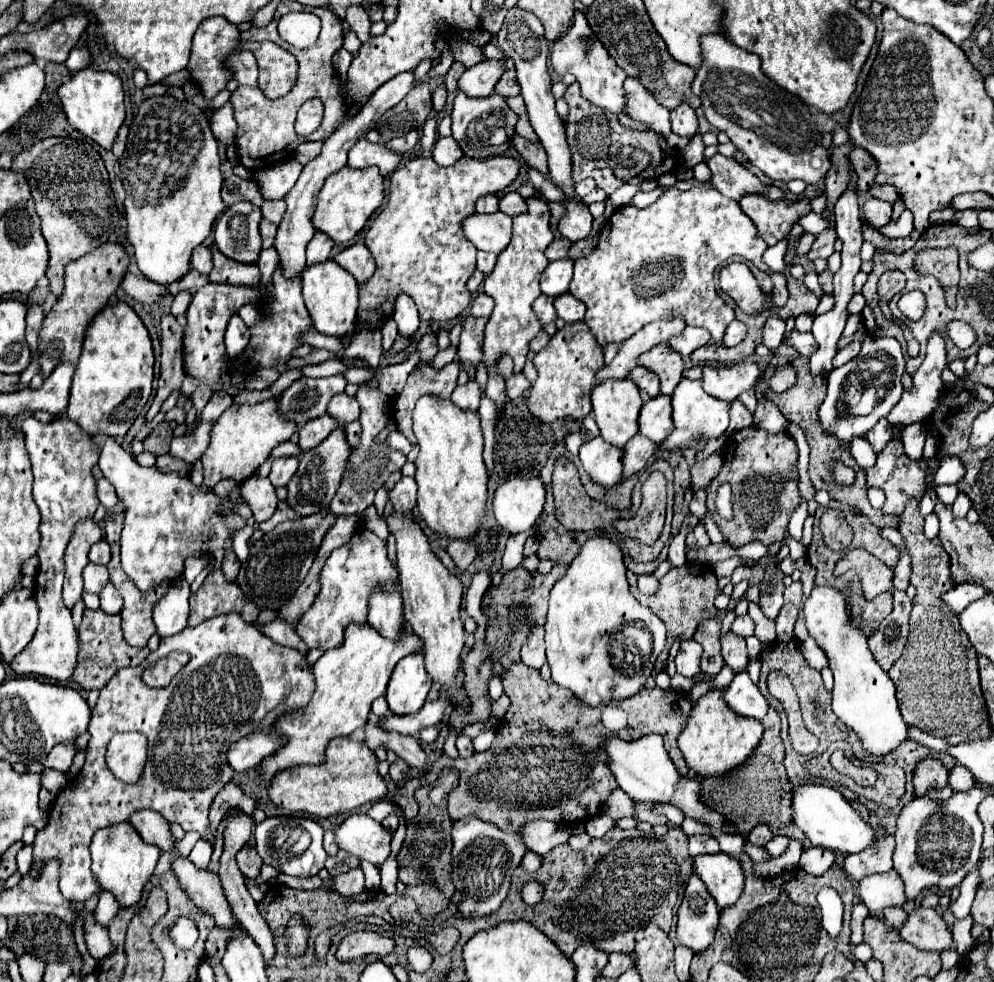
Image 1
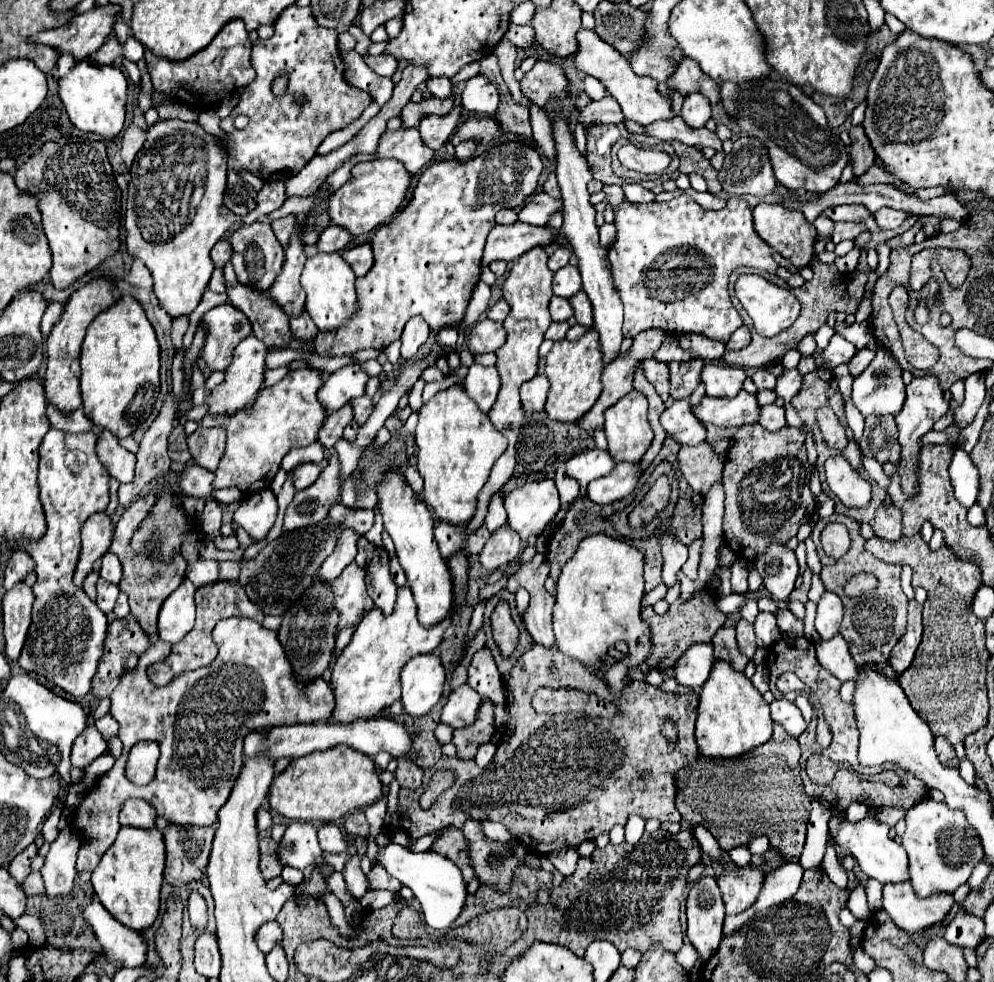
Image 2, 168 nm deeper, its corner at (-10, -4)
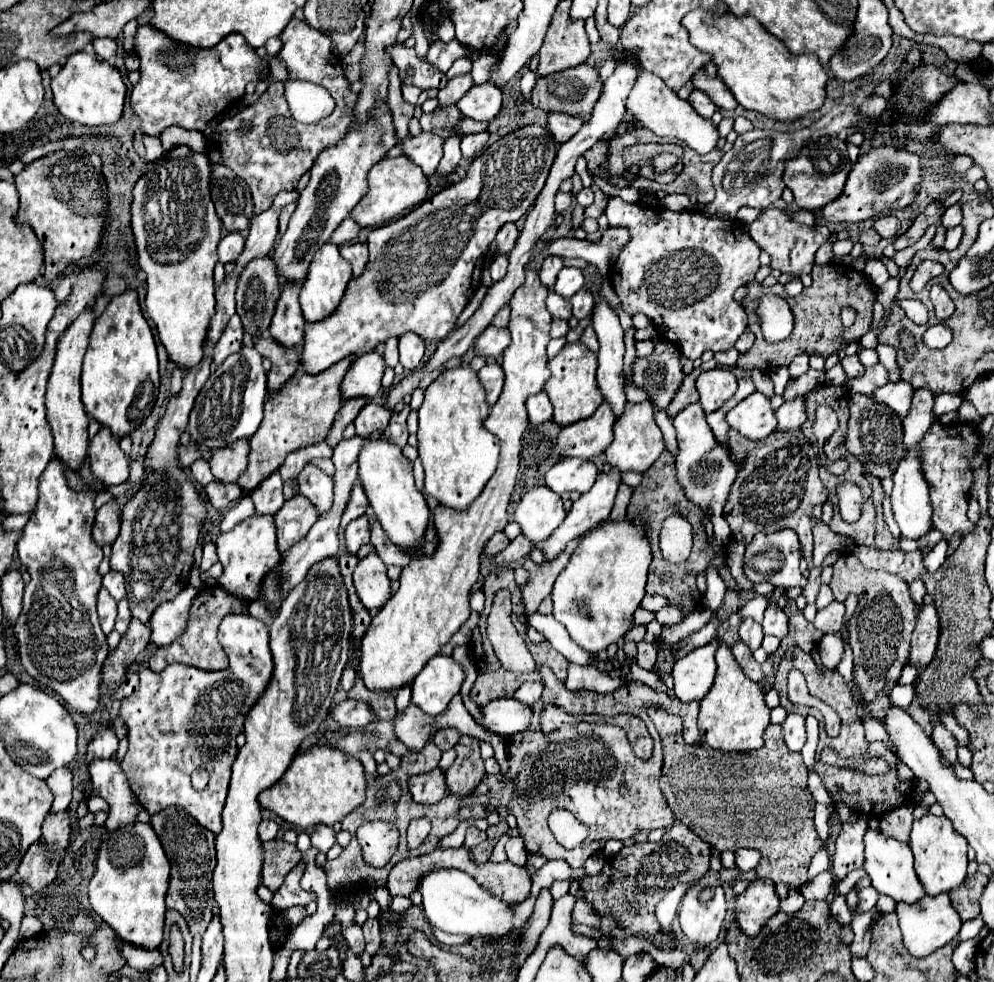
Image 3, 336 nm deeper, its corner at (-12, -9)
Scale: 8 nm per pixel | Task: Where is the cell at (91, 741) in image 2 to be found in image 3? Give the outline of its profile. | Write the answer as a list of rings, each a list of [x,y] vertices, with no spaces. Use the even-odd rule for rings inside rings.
[[[101,730],[99,734],[93,736],[93,740],[87,744],[87,754],[85,754],[85,760],[87,762],[93,762],[93,760],[105,760],[105,758],[111,758],[117,750],[117,736],[113,730]]]

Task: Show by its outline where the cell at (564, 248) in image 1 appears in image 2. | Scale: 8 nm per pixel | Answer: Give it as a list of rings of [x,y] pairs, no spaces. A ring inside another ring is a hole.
[[[559,247],[557,251],[551,253],[547,265],[549,265],[549,269],[555,273],[555,271],[559,271],[561,267],[565,267],[565,265],[569,263],[569,257],[571,257],[571,249],[567,249],[567,247]]]

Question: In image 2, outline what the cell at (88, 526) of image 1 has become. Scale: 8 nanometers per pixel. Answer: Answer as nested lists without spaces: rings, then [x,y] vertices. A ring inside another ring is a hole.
[[[95,513],[89,517],[83,525],[81,537],[83,537],[83,549],[81,549],[81,559],[77,565],[75,573],[75,585],[81,587],[83,579],[91,571],[91,565],[95,559],[103,557],[109,551],[111,539],[113,539],[113,523],[107,513]]]

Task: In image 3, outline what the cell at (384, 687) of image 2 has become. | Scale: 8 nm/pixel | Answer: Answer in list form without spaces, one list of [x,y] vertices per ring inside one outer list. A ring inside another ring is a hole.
[[[525,270],[525,284],[515,292],[515,296],[511,298],[513,302],[509,304],[511,344],[503,352],[501,364],[505,372],[505,386],[485,420],[485,428],[497,434],[501,440],[499,466],[479,498],[467,510],[463,510],[463,514],[455,514],[455,510],[447,510],[445,506],[439,506],[435,510],[435,530],[439,536],[439,546],[435,554],[411,560],[401,572],[401,586],[395,596],[387,602],[387,606],[379,610],[377,616],[373,616],[361,642],[361,658],[357,666],[363,684],[371,692],[391,696],[405,684],[413,682],[415,674],[419,674],[425,662],[439,654],[441,646],[451,640],[451,636],[471,614],[469,592],[479,576],[479,558],[483,546],[497,530],[503,530],[509,522],[507,504],[519,468],[521,436],[527,428],[525,400],[531,394],[541,392],[543,384],[549,378],[545,352],[553,320],[545,304],[549,292],[551,290],[541,284],[537,270]]]

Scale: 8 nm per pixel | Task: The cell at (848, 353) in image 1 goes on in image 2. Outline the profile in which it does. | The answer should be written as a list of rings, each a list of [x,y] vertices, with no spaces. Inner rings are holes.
[[[861,349],[855,353],[855,357],[849,361],[849,371],[851,371],[851,377],[859,377],[867,367],[869,363],[873,361],[875,357],[875,351],[871,349]]]

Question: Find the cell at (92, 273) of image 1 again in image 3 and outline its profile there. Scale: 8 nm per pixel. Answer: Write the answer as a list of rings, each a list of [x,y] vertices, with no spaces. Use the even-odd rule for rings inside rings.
[[[85,308],[69,324],[69,328],[61,334],[61,338],[57,342],[57,354],[55,354],[53,372],[51,372],[51,378],[47,382],[47,396],[45,396],[47,422],[51,424],[51,430],[53,430],[53,436],[55,436],[55,456],[61,458],[63,462],[67,462],[69,468],[73,468],[73,470],[77,470],[81,466],[81,462],[87,456],[87,446],[89,446],[89,438],[87,438],[89,418],[87,418],[83,402],[81,402],[79,378],[81,378],[83,354],[87,350],[89,334],[91,334],[93,324],[95,324],[95,310]]]

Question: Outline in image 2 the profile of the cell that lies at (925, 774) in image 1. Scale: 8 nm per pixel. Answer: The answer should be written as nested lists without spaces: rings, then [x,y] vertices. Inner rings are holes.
[[[943,735],[935,737],[935,751],[937,751],[941,763],[945,763],[949,767],[957,767],[959,765],[959,759],[955,755],[955,747],[947,741],[947,737],[943,737]]]

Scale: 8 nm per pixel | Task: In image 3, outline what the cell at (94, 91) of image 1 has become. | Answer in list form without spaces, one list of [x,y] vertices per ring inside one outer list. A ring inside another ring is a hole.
[[[93,50],[71,54],[61,72],[51,80],[53,102],[57,110],[69,120],[83,126],[113,126],[119,122],[125,104],[125,84],[117,68],[101,60]]]

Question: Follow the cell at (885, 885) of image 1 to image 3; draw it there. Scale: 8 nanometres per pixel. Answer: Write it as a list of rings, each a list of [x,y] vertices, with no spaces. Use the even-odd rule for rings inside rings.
[[[939,894],[937,898],[931,898],[931,896],[925,896],[921,898],[919,902],[915,904],[905,904],[905,902],[899,902],[895,906],[895,912],[899,916],[899,926],[901,926],[901,932],[903,932],[903,944],[905,948],[915,954],[915,956],[927,956],[931,952],[935,952],[937,948],[945,946],[951,938],[957,936],[959,928],[961,928],[961,920],[959,920],[959,914],[955,912],[955,908],[951,906],[951,900],[949,900],[949,894]]]

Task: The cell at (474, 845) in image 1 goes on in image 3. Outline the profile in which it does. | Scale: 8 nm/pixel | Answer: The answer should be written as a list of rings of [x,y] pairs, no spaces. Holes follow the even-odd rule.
[[[471,826],[471,828],[467,830],[467,836],[465,836],[463,846],[467,849],[470,849],[473,846],[477,846],[478,844],[486,840],[486,838],[487,838],[486,832],[477,830],[475,826]]]

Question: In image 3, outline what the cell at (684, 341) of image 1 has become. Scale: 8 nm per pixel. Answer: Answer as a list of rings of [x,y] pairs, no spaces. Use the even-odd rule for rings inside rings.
[[[731,348],[731,350],[725,350],[725,352],[717,352],[717,354],[715,354],[715,362],[717,362],[719,366],[733,368],[735,362],[737,362],[737,356],[739,356],[739,352],[737,352],[735,348]]]

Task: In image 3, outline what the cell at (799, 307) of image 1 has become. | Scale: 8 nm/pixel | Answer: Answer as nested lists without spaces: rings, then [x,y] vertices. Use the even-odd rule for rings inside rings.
[[[831,262],[831,264],[825,264],[825,266],[813,266],[813,284],[809,288],[803,288],[803,292],[795,298],[787,296],[785,288],[781,284],[775,284],[775,286],[769,286],[769,288],[763,288],[765,292],[771,292],[771,294],[777,294],[777,296],[783,296],[791,310],[793,310],[793,316],[795,316],[795,328],[791,332],[789,338],[785,338],[783,342],[777,342],[777,344],[769,344],[763,340],[761,336],[761,330],[759,330],[759,322],[755,318],[755,306],[753,306],[753,298],[745,296],[743,298],[743,308],[745,312],[749,314],[749,330],[755,334],[755,344],[751,346],[749,352],[741,354],[739,360],[737,360],[737,366],[741,370],[747,370],[751,372],[753,368],[757,370],[769,370],[769,368],[777,368],[777,366],[789,366],[791,360],[797,356],[797,354],[823,354],[823,356],[829,356],[833,354],[835,350],[841,348],[841,340],[857,340],[861,338],[863,334],[869,332],[869,324],[871,324],[871,314],[873,314],[873,304],[875,304],[875,296],[877,292],[873,292],[871,284],[867,282],[867,278],[853,270],[851,266],[843,266],[839,262]],[[845,306],[853,306],[857,310],[857,320],[853,326],[845,328],[841,318],[839,318],[839,312],[841,308]]]

